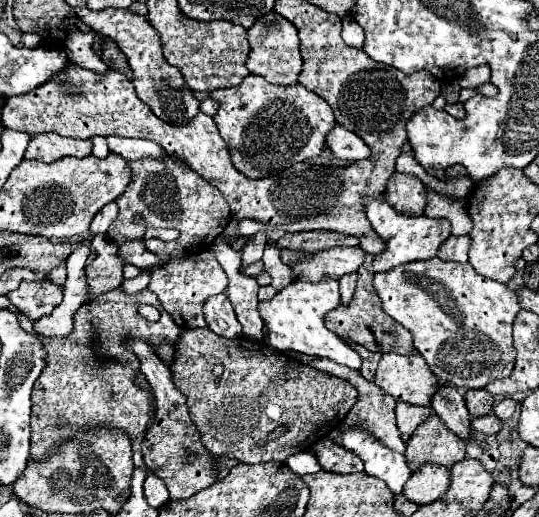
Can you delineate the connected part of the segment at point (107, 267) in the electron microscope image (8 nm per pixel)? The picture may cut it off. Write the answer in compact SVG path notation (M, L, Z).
M95 235L91 247L97 251L97 257L85 265L85 277L89 285L87 303L123 283L123 265L125 265L113 253L117 251L117 245L107 235Z

